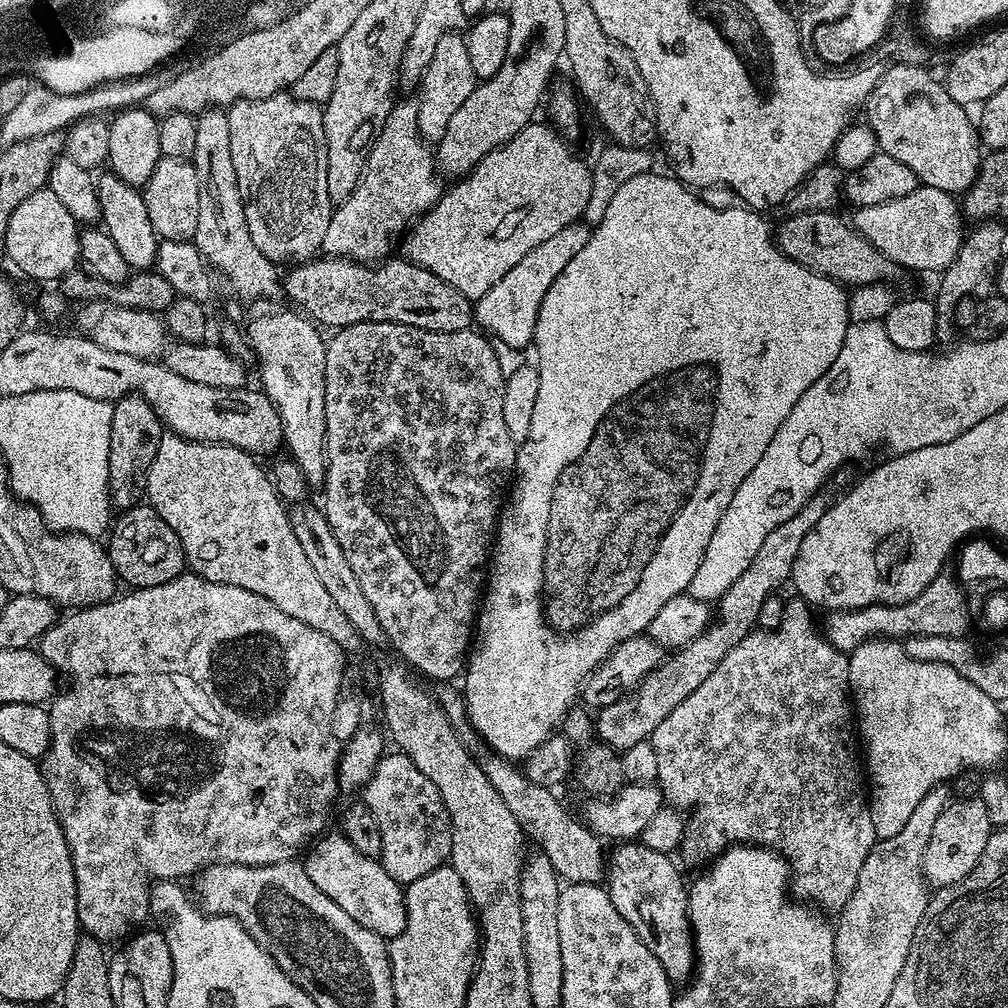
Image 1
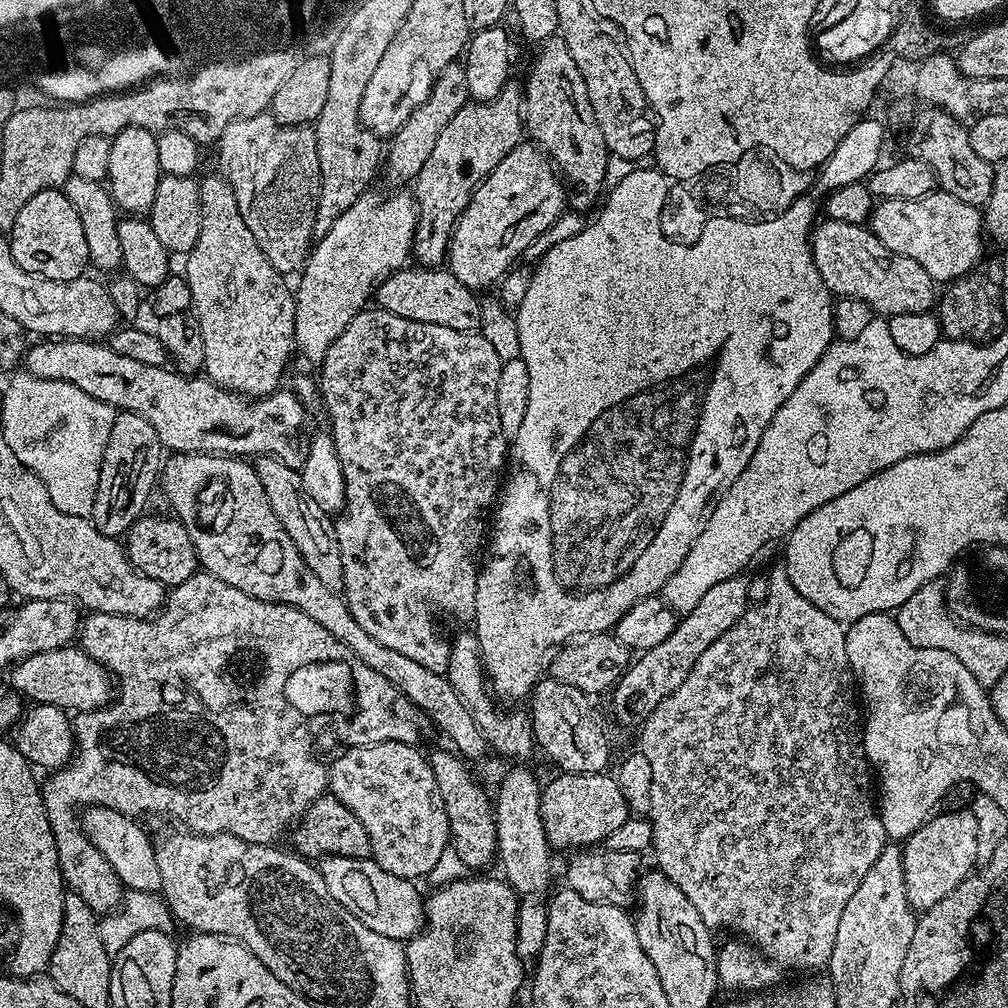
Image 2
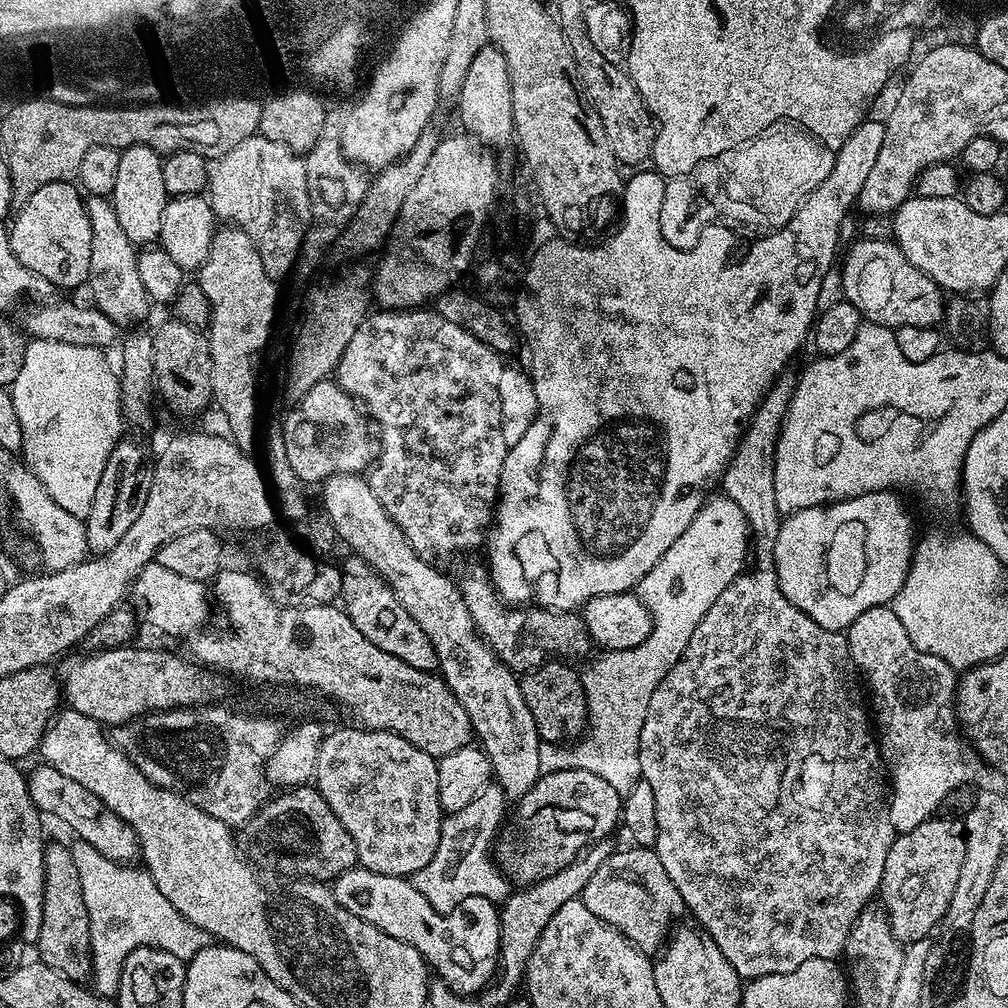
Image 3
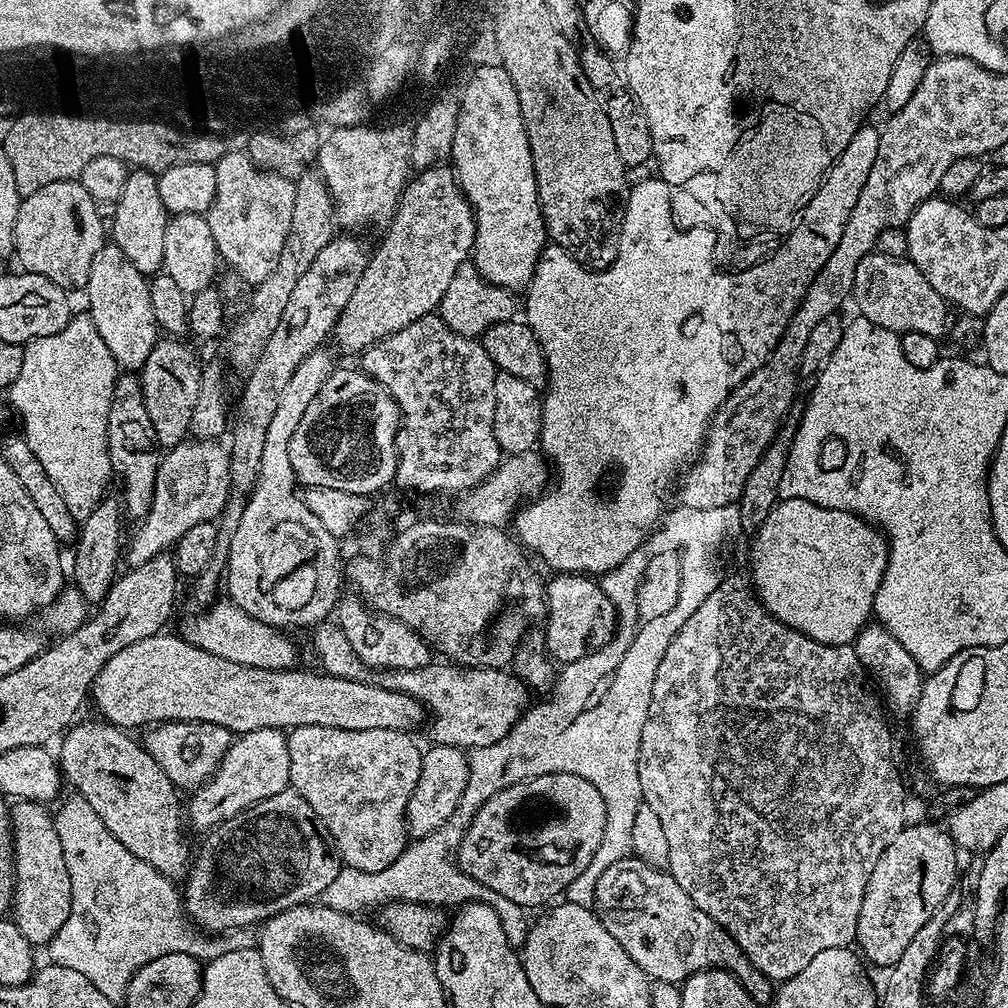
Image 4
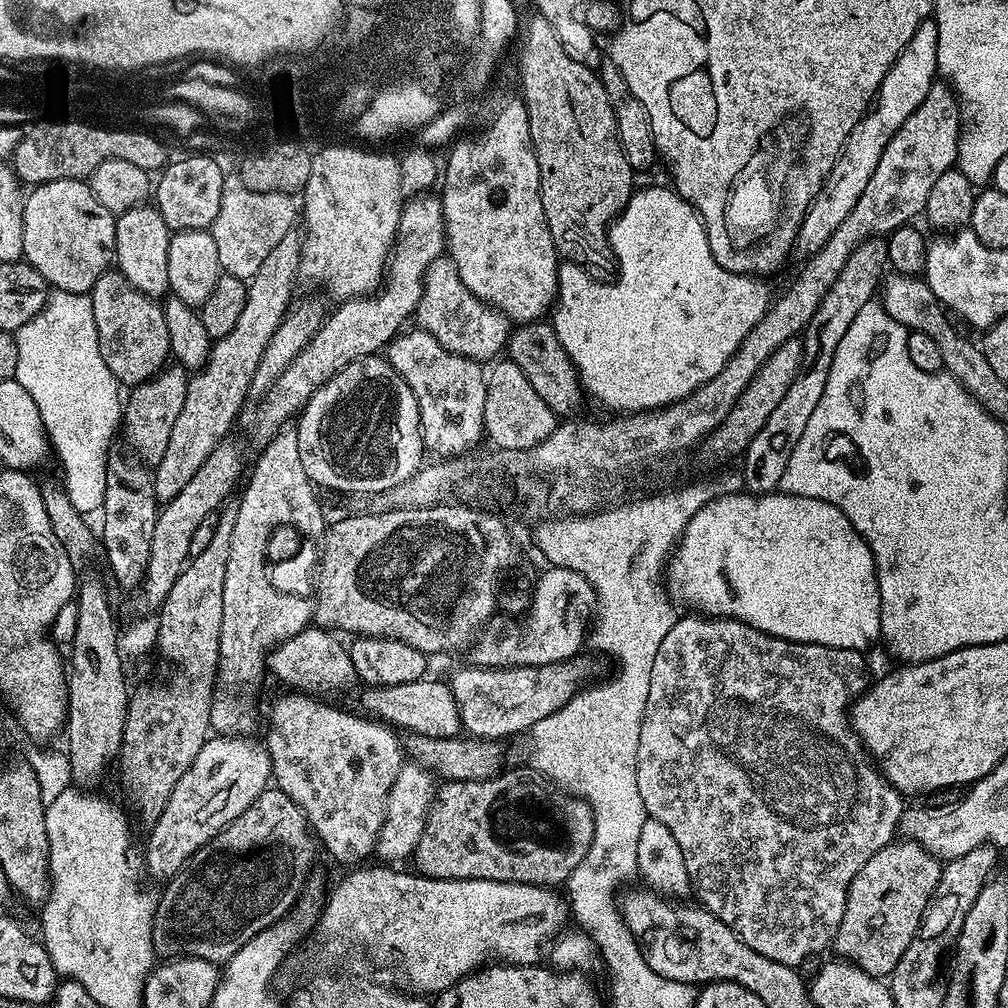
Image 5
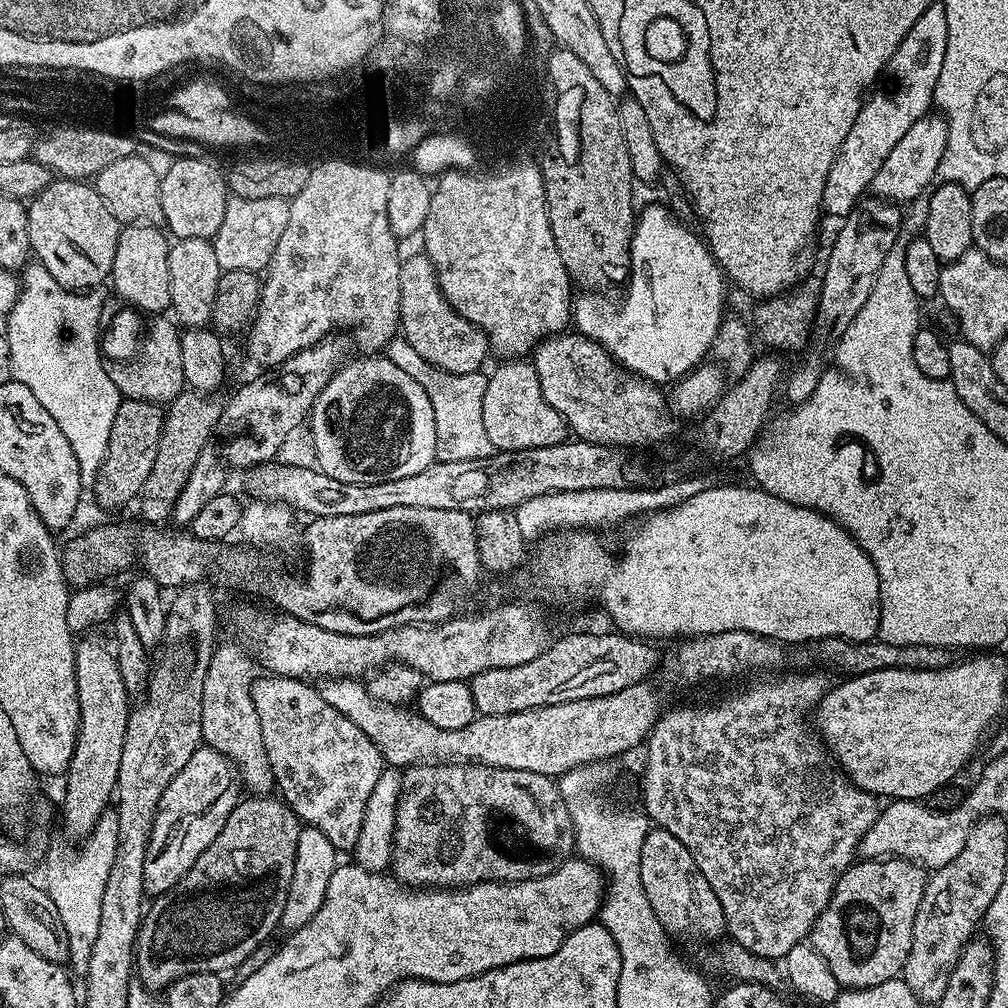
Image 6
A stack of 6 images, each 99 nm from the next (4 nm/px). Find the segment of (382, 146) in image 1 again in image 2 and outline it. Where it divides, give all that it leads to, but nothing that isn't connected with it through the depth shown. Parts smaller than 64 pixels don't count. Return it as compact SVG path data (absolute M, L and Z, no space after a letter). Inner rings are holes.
M375 190L361 194L308 253L299 273L300 285L294 288L294 348L312 366L323 362L334 338L364 311L380 283L409 263L416 238L416 197L408 190L392 191L396 192L389 196Z

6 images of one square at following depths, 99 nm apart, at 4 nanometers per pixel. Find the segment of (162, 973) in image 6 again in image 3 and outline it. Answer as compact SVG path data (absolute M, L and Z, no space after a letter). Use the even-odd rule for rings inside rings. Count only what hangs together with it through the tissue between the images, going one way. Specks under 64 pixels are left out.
M301 786L276 795L280 796L273 795L242 828L246 835L261 840L262 851L277 852L286 863L292 864L296 874L309 880L331 882L357 867L354 838L350 838L346 826L338 822L334 810L326 806L315 787Z

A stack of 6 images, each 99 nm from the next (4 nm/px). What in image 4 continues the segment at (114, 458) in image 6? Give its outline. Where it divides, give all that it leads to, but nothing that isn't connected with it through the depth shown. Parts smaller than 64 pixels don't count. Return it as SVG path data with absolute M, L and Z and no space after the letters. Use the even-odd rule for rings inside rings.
M184 338L157 339L154 350L150 350L150 358L138 369L142 398L153 422L155 441L164 450L182 443L191 433L190 418L194 418L194 405L198 402L202 363L186 341Z

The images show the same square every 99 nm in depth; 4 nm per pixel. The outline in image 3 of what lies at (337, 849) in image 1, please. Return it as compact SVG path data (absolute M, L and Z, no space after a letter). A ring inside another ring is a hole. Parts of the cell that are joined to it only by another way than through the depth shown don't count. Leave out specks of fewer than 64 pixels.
M355 867L337 876L330 884L334 898L350 914L378 926L390 938L398 938L422 954L439 983L461 996L480 994L497 975L500 958L500 928L497 905L486 898L466 898L454 910L439 913L418 894L411 879L387 876L369 868Z

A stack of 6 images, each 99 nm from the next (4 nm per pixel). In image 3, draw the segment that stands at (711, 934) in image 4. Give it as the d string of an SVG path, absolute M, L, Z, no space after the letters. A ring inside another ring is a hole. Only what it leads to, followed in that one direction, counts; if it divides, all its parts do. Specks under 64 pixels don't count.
M631 847L625 852L613 851L612 856L606 858L606 862L598 866L598 870L594 870L594 878L586 882L582 899L590 914L594 914L602 922L619 930L638 951L656 954L663 949L674 925L681 919L679 916L685 915L686 909L682 902L682 894L678 894L678 886L670 882L670 874L666 874L666 869L662 867L655 847Z

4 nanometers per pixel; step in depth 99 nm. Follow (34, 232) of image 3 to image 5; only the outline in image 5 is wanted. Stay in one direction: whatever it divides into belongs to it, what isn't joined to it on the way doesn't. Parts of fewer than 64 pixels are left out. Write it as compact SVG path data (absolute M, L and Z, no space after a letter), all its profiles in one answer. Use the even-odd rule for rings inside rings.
M84 180L38 184L24 198L22 246L23 259L55 291L88 294L116 259L116 216L94 198Z

